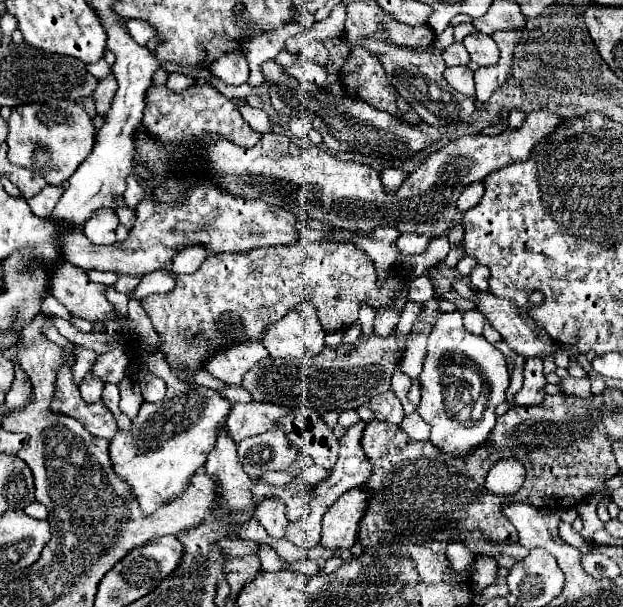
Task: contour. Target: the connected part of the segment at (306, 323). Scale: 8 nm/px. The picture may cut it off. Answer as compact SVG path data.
M311 303L291 309L285 319L269 325L261 337L271 357L313 357L323 349L325 331Z

